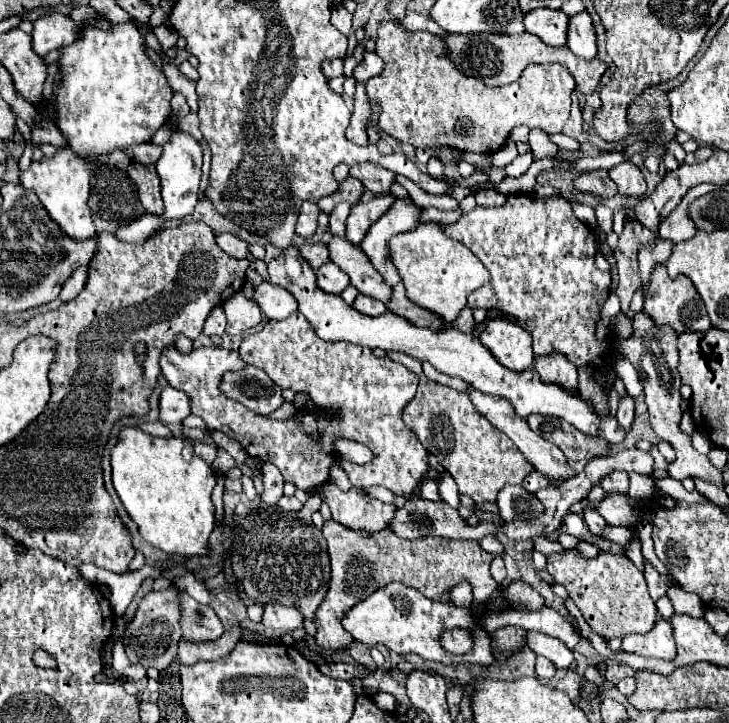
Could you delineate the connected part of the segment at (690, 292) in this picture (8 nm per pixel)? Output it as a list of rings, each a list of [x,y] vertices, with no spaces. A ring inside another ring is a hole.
[[[664,264],[658,266],[652,272],[650,278],[650,290],[644,298],[644,312],[648,316],[652,316],[654,324],[658,326],[670,326],[674,328],[678,334],[680,332],[706,332],[708,328],[712,328],[708,312],[694,288],[694,284],[690,284],[690,278],[686,276],[678,276],[678,278],[670,278]]]

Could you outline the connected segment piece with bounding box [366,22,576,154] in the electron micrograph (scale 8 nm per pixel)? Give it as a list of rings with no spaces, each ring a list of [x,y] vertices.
[[[382,22],[378,26],[376,54],[384,60],[384,72],[366,82],[366,96],[370,104],[380,106],[378,126],[398,142],[410,142],[414,148],[440,148],[448,146],[460,152],[494,154],[500,150],[512,128],[524,124],[528,128],[540,128],[548,134],[558,134],[570,116],[570,94],[576,80],[560,64],[530,64],[524,68],[522,76],[500,88],[490,88],[482,80],[464,76],[446,56],[446,44],[430,32],[406,32],[396,22]]]

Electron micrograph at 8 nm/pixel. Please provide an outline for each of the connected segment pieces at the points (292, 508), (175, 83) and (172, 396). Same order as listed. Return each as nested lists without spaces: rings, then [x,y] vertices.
[[[282,496],[280,500],[278,500],[278,506],[280,506],[280,510],[284,510],[284,512],[296,512],[296,510],[302,510],[302,504],[298,502],[298,498],[294,498],[294,496]]]
[[[164,64],[164,74],[166,74],[166,78],[168,78],[168,84],[170,84],[176,92],[180,92],[180,94],[186,96],[190,110],[192,110],[192,112],[198,112],[198,106],[196,106],[196,90],[194,90],[196,84],[192,84],[192,80],[188,80],[186,76],[182,76],[182,74],[178,72],[178,66],[172,66],[172,64]]]
[[[166,386],[160,394],[160,420],[164,424],[180,424],[190,414],[188,396],[176,388]]]

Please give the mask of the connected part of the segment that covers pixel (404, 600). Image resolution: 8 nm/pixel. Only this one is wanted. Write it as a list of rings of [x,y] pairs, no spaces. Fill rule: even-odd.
[[[390,582],[384,588],[376,590],[372,596],[356,604],[342,620],[344,628],[354,636],[354,640],[366,644],[366,646],[386,646],[388,650],[396,654],[418,654],[424,660],[442,662],[442,664],[492,664],[492,638],[490,634],[480,626],[474,624],[474,614],[470,608],[460,608],[454,604],[430,600],[422,596],[418,590]],[[454,628],[470,628],[474,632],[474,652],[468,652],[468,656],[452,656],[452,652],[446,652],[440,646],[440,636],[444,630]]]

